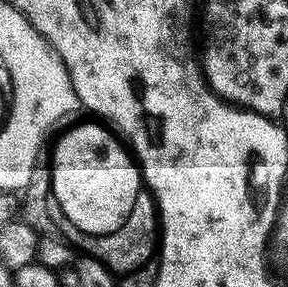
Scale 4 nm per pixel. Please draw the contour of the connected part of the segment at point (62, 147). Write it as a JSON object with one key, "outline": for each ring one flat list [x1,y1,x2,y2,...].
{"outline":[[69,130,54,146,54,171,50,178,54,181,52,192,68,220,89,234,111,234,116,232,128,220,128,212,136,204,136,196,144,186,144,179,135,159,128,153,127,147,113,133,102,134,102,130]]}

